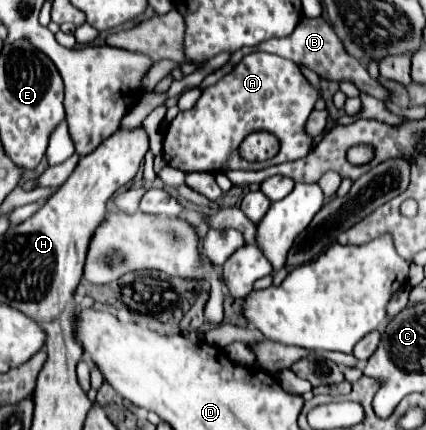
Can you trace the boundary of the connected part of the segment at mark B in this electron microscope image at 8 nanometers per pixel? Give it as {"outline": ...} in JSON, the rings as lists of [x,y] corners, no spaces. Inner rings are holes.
{"outline":[[[303,17],[303,19],[299,21],[299,25],[295,27],[295,31],[293,31],[289,37],[283,37],[283,39],[269,39],[269,41],[257,45],[257,47],[243,47],[239,53],[231,55],[229,63],[225,63],[221,69],[217,69],[217,71],[213,71],[211,75],[207,75],[207,77],[203,79],[203,83],[201,83],[201,89],[209,87],[209,85],[215,85],[215,83],[217,83],[223,75],[227,75],[245,55],[249,55],[249,53],[253,53],[253,51],[265,51],[265,53],[273,53],[273,55],[291,59],[291,61],[295,61],[297,65],[303,65],[303,67],[309,67],[311,71],[315,71],[321,79],[327,79],[327,81],[349,81],[349,83],[353,83],[361,93],[367,93],[367,95],[377,97],[377,99],[381,99],[381,101],[387,99],[387,91],[385,91],[375,79],[369,77],[367,69],[365,69],[359,61],[355,63],[355,59],[345,53],[345,49],[343,49],[343,45],[341,45],[339,37],[335,35],[335,31],[331,29],[331,25],[329,25],[323,17],[317,17],[317,19],[307,19],[307,17]]]}

